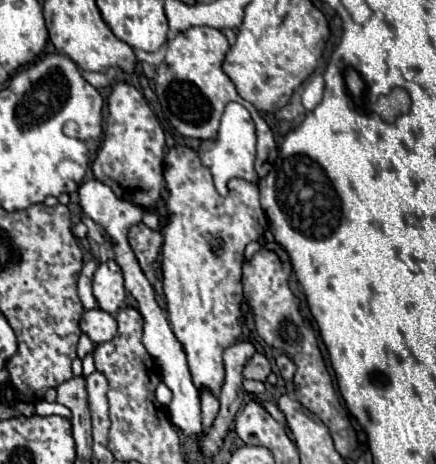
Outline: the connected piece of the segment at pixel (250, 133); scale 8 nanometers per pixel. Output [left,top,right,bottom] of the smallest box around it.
[198,102,258,196]

